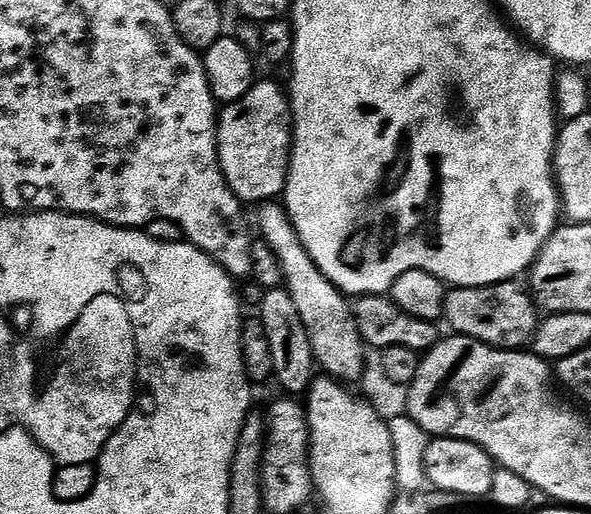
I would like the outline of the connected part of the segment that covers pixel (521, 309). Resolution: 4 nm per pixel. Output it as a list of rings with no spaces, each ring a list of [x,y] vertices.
[[[505,283],[465,289],[449,288],[444,295],[443,324],[448,324],[455,336],[469,337],[483,345],[489,345],[491,349],[519,350],[526,333],[533,330],[534,305],[527,292],[519,293],[514,286],[515,284]]]

